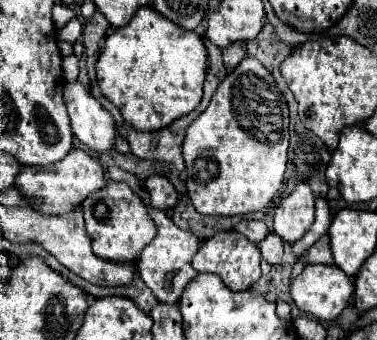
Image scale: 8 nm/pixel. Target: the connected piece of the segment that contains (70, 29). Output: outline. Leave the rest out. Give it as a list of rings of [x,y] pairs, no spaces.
[[[72,18],[72,20],[58,32],[58,36],[60,36],[62,40],[66,40],[66,42],[76,42],[76,40],[80,38],[80,32],[82,32],[82,24],[78,22],[78,18]]]

